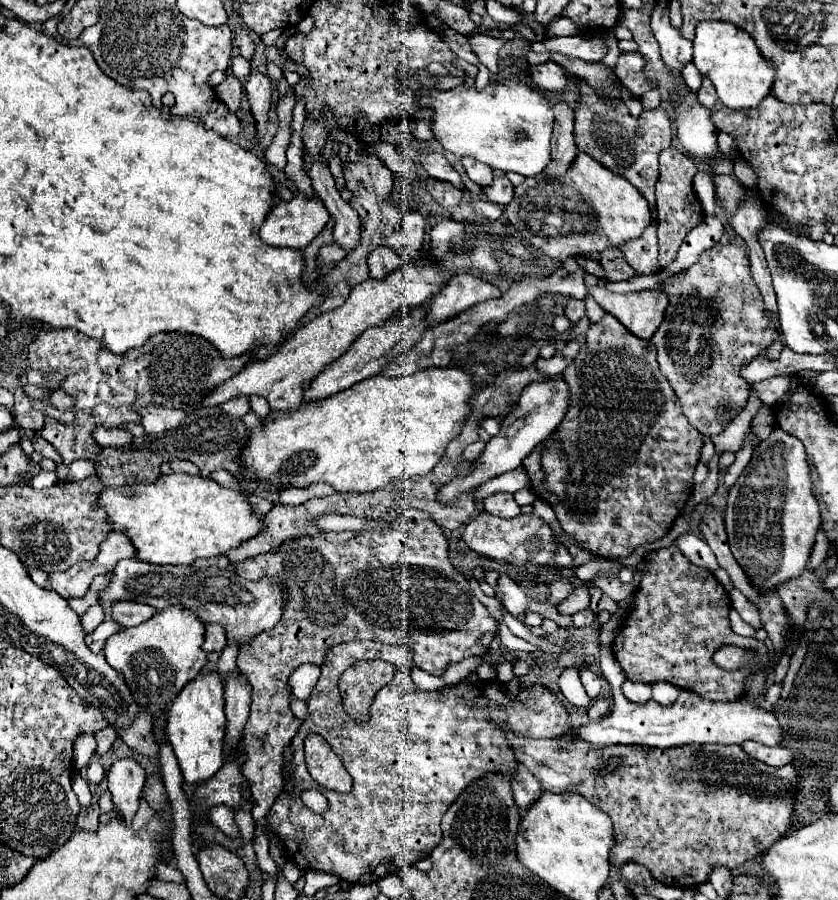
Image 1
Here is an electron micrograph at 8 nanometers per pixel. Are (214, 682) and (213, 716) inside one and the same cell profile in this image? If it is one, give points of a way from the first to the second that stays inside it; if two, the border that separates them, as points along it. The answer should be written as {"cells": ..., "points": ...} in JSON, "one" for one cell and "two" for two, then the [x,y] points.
{"cells":"one","points":[[215,708]]}

